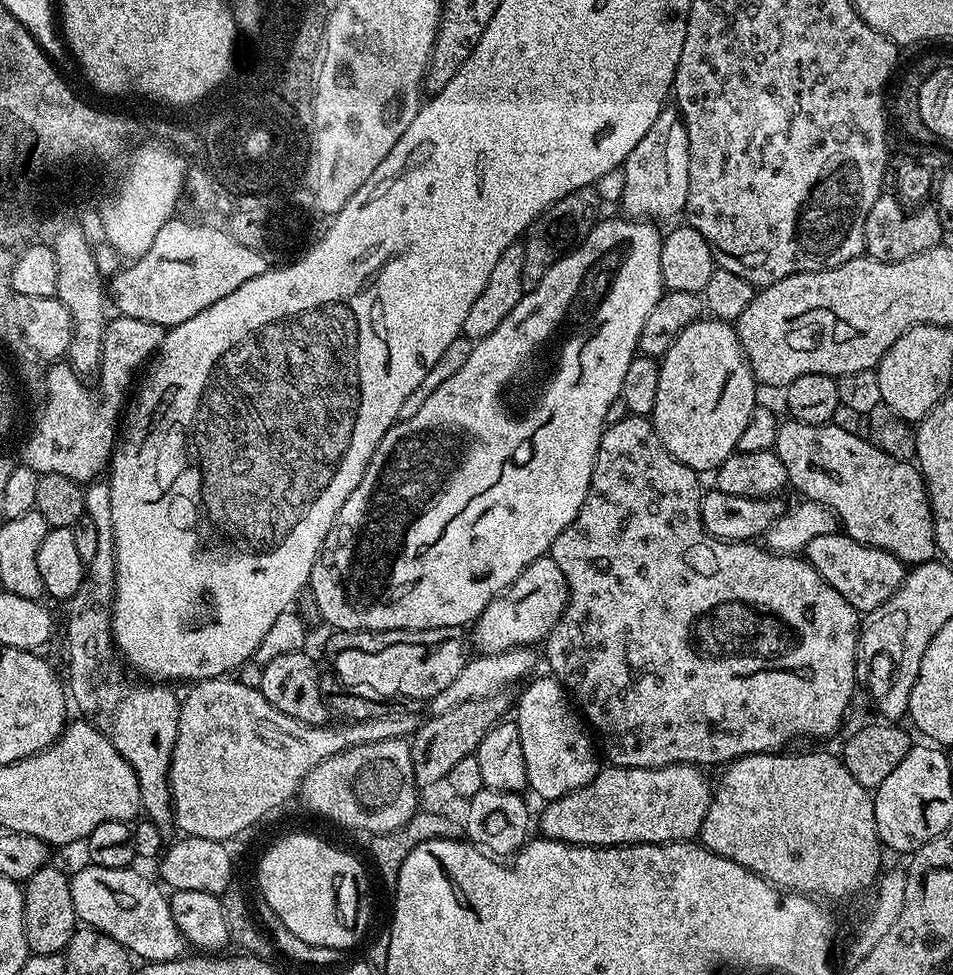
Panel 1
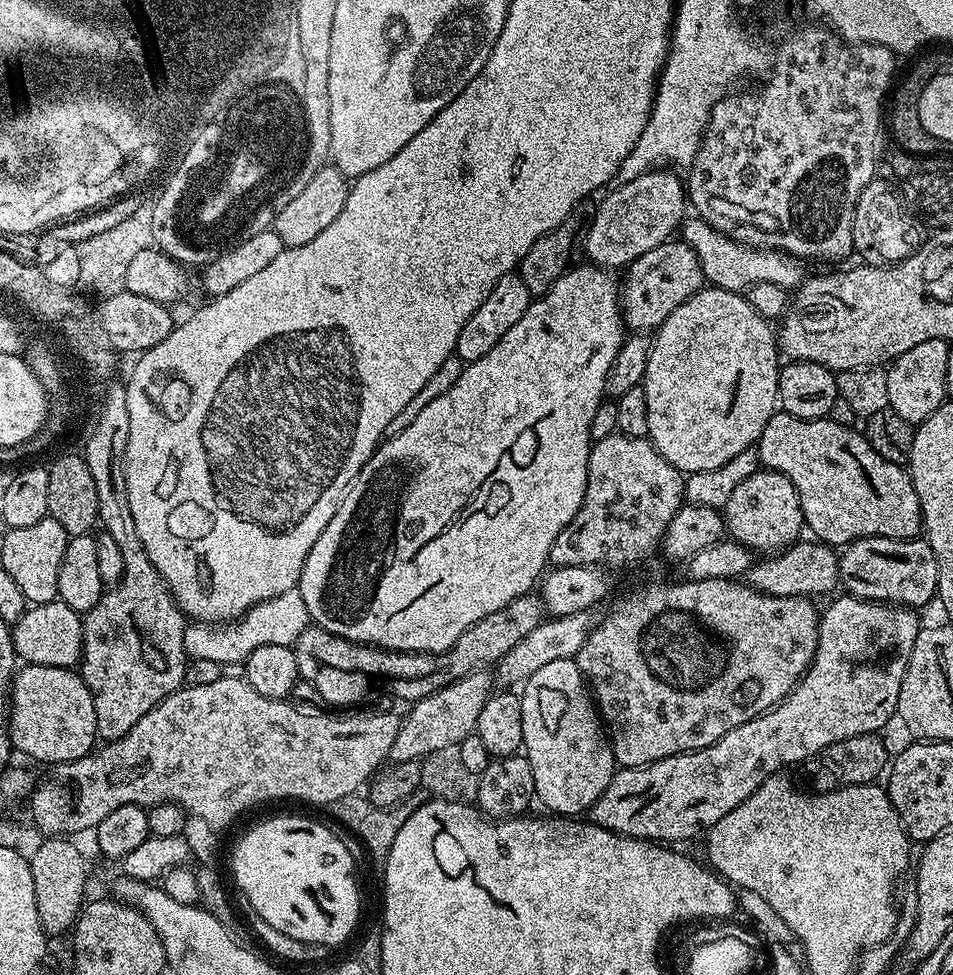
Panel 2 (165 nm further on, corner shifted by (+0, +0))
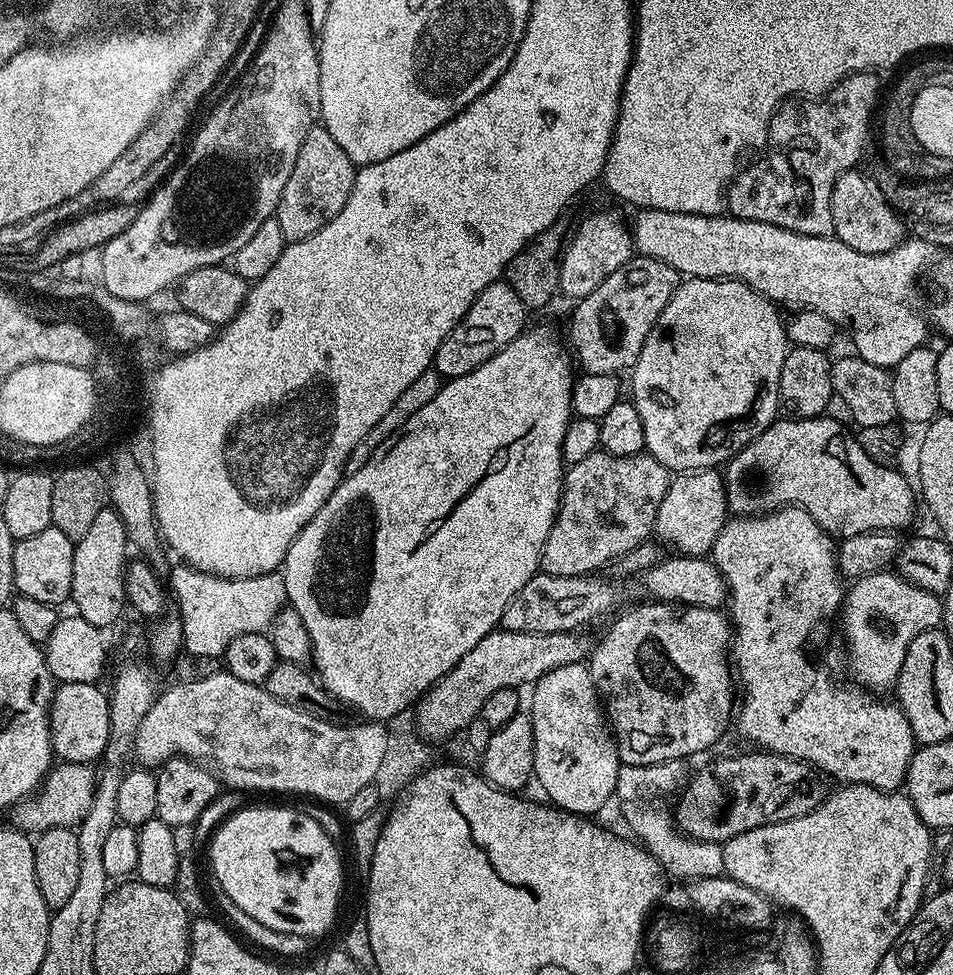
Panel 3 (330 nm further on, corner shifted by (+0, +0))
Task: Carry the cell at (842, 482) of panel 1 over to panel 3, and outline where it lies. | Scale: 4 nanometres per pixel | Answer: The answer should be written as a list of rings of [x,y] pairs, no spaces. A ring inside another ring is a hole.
[[[827,418],[777,419],[727,461],[729,513],[751,515],[788,505],[805,508],[836,538],[906,527],[916,512],[916,500],[918,504],[914,488],[896,466],[874,462],[855,435],[844,432],[845,425]]]

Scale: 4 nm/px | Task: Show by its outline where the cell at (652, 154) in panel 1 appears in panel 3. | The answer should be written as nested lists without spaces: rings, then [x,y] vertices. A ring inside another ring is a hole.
[[[598,212],[588,217],[573,231],[563,256],[562,271],[559,275],[560,292],[573,300],[590,295],[626,261],[632,259],[634,245],[628,224],[614,212]]]

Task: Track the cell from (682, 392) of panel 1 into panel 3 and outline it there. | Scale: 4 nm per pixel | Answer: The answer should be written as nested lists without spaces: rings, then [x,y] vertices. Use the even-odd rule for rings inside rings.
[[[688,278],[681,282],[670,298],[666,310],[658,318],[658,322],[650,330],[635,364],[630,369],[632,375],[632,393],[630,399],[638,410],[638,418],[642,418],[644,431],[644,447],[647,455],[654,457],[662,466],[673,473],[689,472],[695,468],[716,468],[732,459],[737,452],[744,449],[758,434],[762,434],[777,419],[780,407],[780,379],[782,378],[782,362],[786,358],[790,341],[785,321],[780,321],[777,305],[760,292],[755,292],[741,280],[697,280]]]

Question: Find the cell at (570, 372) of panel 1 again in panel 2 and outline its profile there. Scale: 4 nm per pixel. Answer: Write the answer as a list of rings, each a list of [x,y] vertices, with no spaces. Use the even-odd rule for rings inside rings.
[[[584,262],[581,268],[576,267],[569,267],[568,271],[562,274],[562,278],[558,278],[558,282],[554,282],[554,286],[550,286],[546,295],[535,297],[529,303],[526,314],[522,314],[522,318],[518,318],[518,322],[514,322],[514,326],[510,326],[510,330],[506,330],[506,334],[502,334],[502,342],[498,342],[498,346],[494,346],[494,350],[490,350],[490,354],[482,354],[482,358],[465,363],[458,382],[454,382],[454,386],[450,386],[450,390],[446,390],[446,394],[438,394],[438,398],[434,398],[434,402],[430,402],[430,406],[426,406],[426,410],[422,410],[422,414],[418,414],[418,418],[414,418],[414,422],[410,422],[410,426],[406,426],[406,430],[402,430],[402,434],[387,437],[362,466],[362,470],[352,481],[352,487],[345,492],[344,499],[341,500],[334,518],[330,518],[330,526],[326,526],[326,530],[322,530],[318,542],[314,542],[314,546],[308,551],[308,557],[302,566],[298,589],[313,625],[333,632],[336,636],[353,640],[355,644],[371,644],[374,648],[389,648],[391,652],[435,652],[439,654],[450,646],[454,646],[454,642],[458,642],[458,638],[462,638],[462,634],[466,630],[470,630],[470,626],[474,626],[474,622],[486,618],[486,614],[494,614],[494,610],[502,610],[502,606],[506,606],[506,602],[514,602],[514,598],[527,596],[537,587],[538,581],[545,575],[546,569],[549,567],[548,555],[554,546],[554,538],[558,538],[560,531],[570,523],[574,514],[578,514],[578,510],[582,506],[582,498],[586,494],[588,459],[594,443],[590,434],[590,422],[594,419],[594,410],[598,410],[598,406],[605,399],[604,387],[606,378],[610,374],[610,366],[626,339],[626,325],[622,315],[622,288],[617,277],[615,280],[612,277],[615,275],[609,269],[597,267],[591,262]]]

